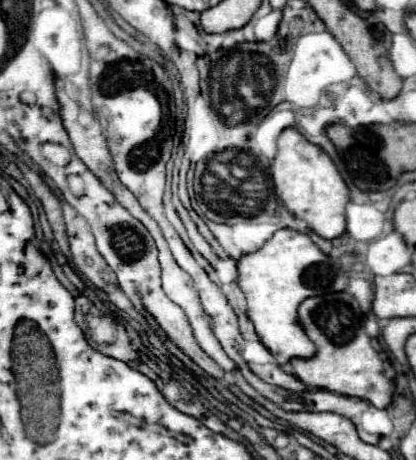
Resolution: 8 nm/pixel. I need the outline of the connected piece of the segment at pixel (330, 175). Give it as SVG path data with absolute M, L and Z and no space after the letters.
M285 128L277 144L279 152L271 164L271 176L283 204L297 218L303 218L321 238L339 238L345 232L345 204L349 202L349 188L333 160L319 146L307 142L295 128Z

